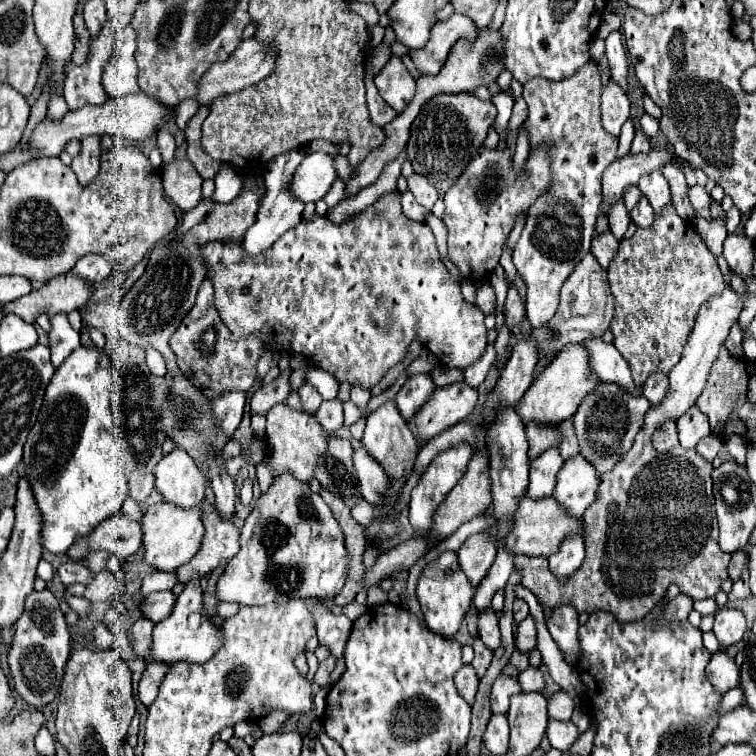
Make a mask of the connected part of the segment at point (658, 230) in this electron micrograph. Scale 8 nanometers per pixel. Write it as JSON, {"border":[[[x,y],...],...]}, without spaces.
{"border":[[[669,206],[661,216],[655,216],[651,228],[637,228],[629,240],[621,240],[621,248],[613,264],[609,266],[609,286],[615,296],[615,316],[611,320],[611,332],[615,334],[615,346],[619,354],[629,362],[635,384],[645,384],[651,372],[671,372],[671,368],[681,358],[681,348],[689,328],[701,304],[725,290],[723,274],[717,266],[717,258],[703,244],[695,226],[681,220],[673,206]]]}

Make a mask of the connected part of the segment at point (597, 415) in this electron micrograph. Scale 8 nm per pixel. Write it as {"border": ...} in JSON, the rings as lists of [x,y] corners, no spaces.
{"border":[[[603,382],[601,388],[597,388],[597,394],[589,394],[581,408],[575,414],[575,434],[579,440],[581,454],[593,460],[593,466],[599,474],[611,470],[617,460],[631,448],[635,434],[643,426],[643,416],[651,408],[649,400],[645,396],[629,396],[621,392],[615,384]]]}

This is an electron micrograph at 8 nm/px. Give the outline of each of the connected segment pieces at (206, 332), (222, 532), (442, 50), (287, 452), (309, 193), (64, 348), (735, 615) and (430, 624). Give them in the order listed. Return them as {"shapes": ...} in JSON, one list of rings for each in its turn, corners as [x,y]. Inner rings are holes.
{"shapes":[[[[209,280],[201,284],[195,306],[189,310],[177,332],[171,336],[169,346],[177,356],[179,370],[209,400],[215,400],[229,390],[247,392],[255,382],[255,364],[265,350],[265,344],[257,334],[243,340],[231,336],[229,328],[225,328],[223,320],[219,318],[217,308],[213,308],[213,284],[209,284]]],[[[207,502],[201,506],[205,512],[205,538],[201,550],[187,564],[175,570],[175,576],[181,584],[207,576],[219,562],[229,562],[229,558],[233,558],[239,550],[241,530],[235,526],[235,522],[223,522]]],[[[453,14],[443,22],[437,20],[431,26],[429,42],[419,50],[409,50],[409,56],[421,74],[437,74],[443,68],[453,44],[459,38],[473,40],[475,34],[477,26],[469,16]]],[[[277,404],[267,414],[267,466],[273,470],[273,476],[291,472],[297,480],[309,484],[319,458],[327,450],[327,440],[329,432],[311,414],[293,410],[285,404]]],[[[325,152],[307,154],[297,176],[293,178],[293,194],[303,202],[317,202],[327,194],[331,184],[337,180],[333,158]]],[[[59,312],[49,316],[49,348],[51,348],[51,360],[55,364],[55,368],[59,368],[63,364],[63,360],[73,352],[73,348],[77,348],[77,344],[81,344],[79,340],[79,332],[75,332],[69,322],[67,322],[67,314]]],[[[721,608],[717,614],[715,614],[715,626],[713,626],[713,632],[717,634],[721,646],[731,646],[731,644],[737,644],[743,634],[745,634],[747,626],[745,626],[745,616],[743,612],[735,610],[735,608]]],[[[443,552],[423,568],[417,584],[417,598],[419,598],[427,628],[445,638],[453,638],[461,628],[463,616],[471,608],[471,598],[473,598],[473,586],[469,578],[461,572],[455,552]]]]}

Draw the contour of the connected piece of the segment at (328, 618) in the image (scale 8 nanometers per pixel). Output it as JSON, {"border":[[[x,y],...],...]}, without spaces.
{"border":[[[307,598],[305,602],[307,602],[307,606],[309,606],[309,610],[311,610],[313,618],[315,618],[319,644],[327,646],[339,658],[343,654],[345,642],[347,642],[349,632],[353,628],[353,622],[347,616],[333,614],[331,610],[323,608],[319,600]]]}

